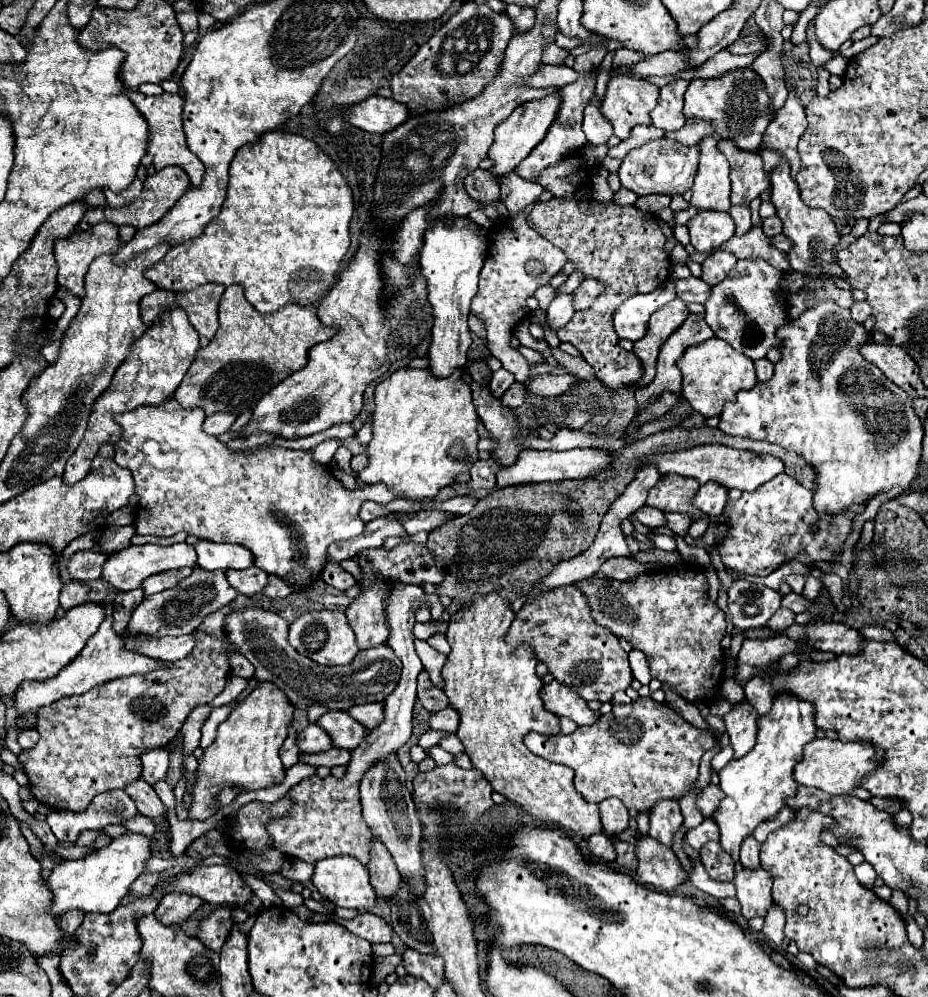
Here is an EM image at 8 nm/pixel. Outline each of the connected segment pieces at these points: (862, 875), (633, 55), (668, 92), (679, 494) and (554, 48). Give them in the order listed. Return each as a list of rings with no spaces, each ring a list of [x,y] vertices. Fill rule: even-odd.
[[[863,862],[863,864],[855,866],[855,874],[857,874],[859,882],[863,886],[867,886],[867,888],[871,888],[875,884],[875,880],[877,880],[877,872],[875,872],[875,868],[869,862]]]
[[[619,48],[619,50],[615,50],[615,56],[613,56],[613,68],[631,68],[639,60],[641,60],[639,52],[631,52],[627,48]]]
[[[677,78],[661,88],[659,102],[651,112],[653,126],[665,132],[677,132],[685,126],[685,116],[681,110],[683,110],[683,94],[687,92],[687,86],[689,86],[687,80]]]
[[[669,474],[649,490],[647,504],[655,506],[663,512],[689,512],[697,520],[703,516],[691,504],[697,490],[699,490],[697,480],[677,476],[677,474]]]
[[[553,42],[545,48],[542,62],[546,65],[563,65],[568,55],[566,50],[561,49]]]

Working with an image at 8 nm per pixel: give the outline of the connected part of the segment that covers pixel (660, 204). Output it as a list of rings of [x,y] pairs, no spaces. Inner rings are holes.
[[[649,194],[649,196],[639,196],[635,206],[643,212],[649,214],[659,214],[659,210],[667,208],[671,204],[671,196],[659,196],[659,194]]]

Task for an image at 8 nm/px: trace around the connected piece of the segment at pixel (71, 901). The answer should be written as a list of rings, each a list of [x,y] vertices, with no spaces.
[[[125,832],[99,850],[79,858],[61,862],[51,876],[47,878],[47,886],[53,892],[53,908],[55,916],[63,916],[69,910],[83,912],[113,912],[121,898],[127,896],[129,886],[145,872],[147,862],[151,860],[151,836],[143,836],[137,832]]]

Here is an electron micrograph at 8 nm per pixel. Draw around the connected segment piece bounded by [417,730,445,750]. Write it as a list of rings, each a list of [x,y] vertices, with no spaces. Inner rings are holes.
[[[429,730],[429,732],[425,732],[421,738],[419,738],[419,746],[423,748],[423,750],[427,750],[427,748],[431,748],[431,746],[435,746],[441,738],[443,738],[445,734],[443,732],[437,732],[437,730]]]

